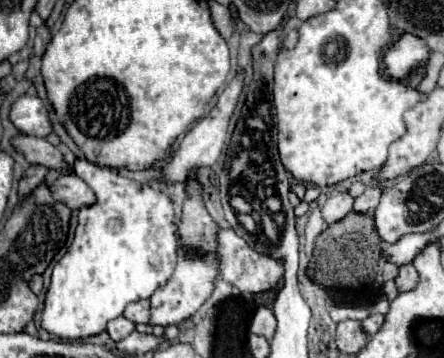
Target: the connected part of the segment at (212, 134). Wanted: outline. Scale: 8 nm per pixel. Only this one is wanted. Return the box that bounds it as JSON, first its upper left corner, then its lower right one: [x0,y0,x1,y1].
[164,71,246,183]

